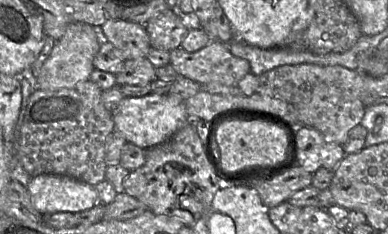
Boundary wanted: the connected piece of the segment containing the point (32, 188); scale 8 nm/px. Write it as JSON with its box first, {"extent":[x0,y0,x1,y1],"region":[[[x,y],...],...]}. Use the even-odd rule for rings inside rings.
{"extent":[26,175,101,215],"region":[[[38,175],[26,187],[33,206],[43,215],[79,213],[101,203],[93,186],[68,176]]]}

